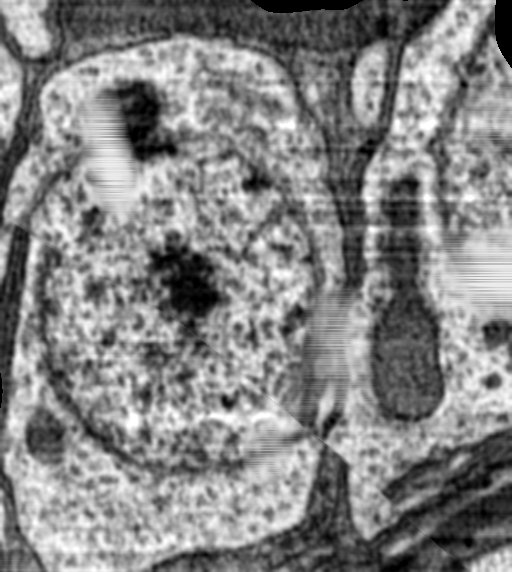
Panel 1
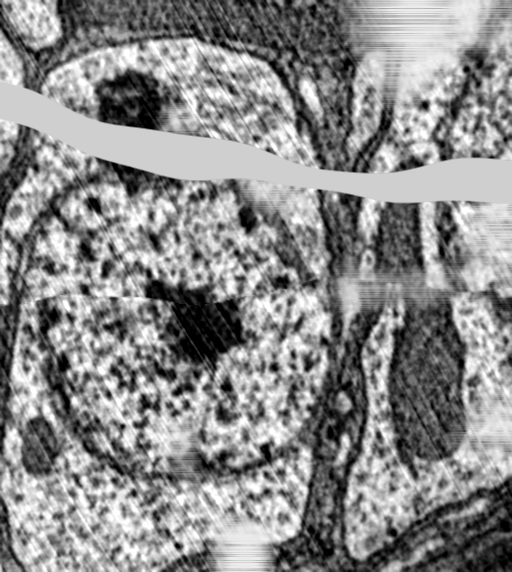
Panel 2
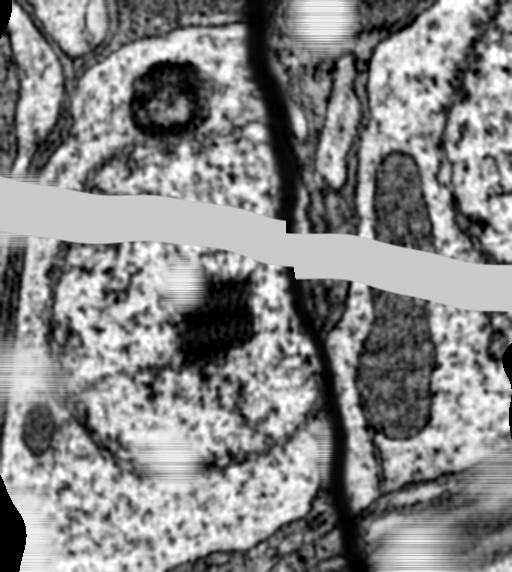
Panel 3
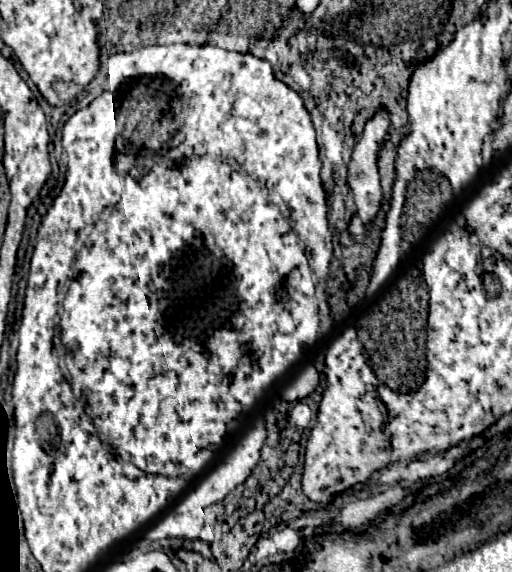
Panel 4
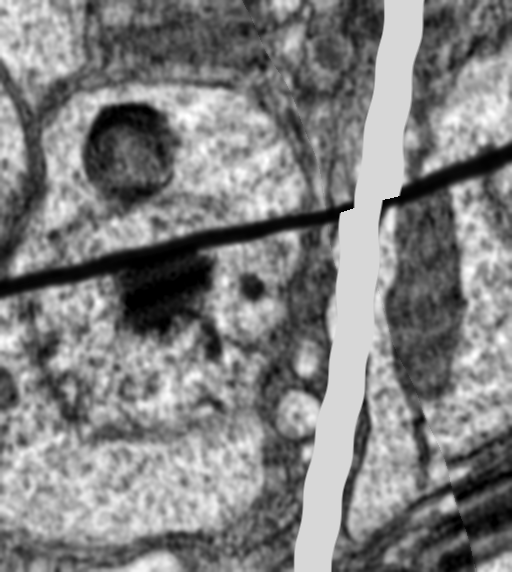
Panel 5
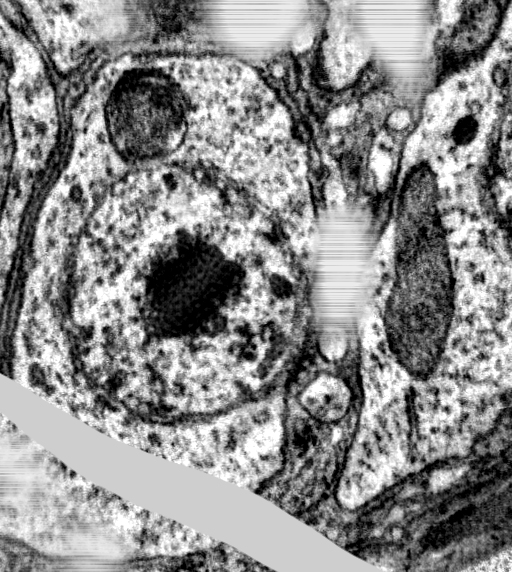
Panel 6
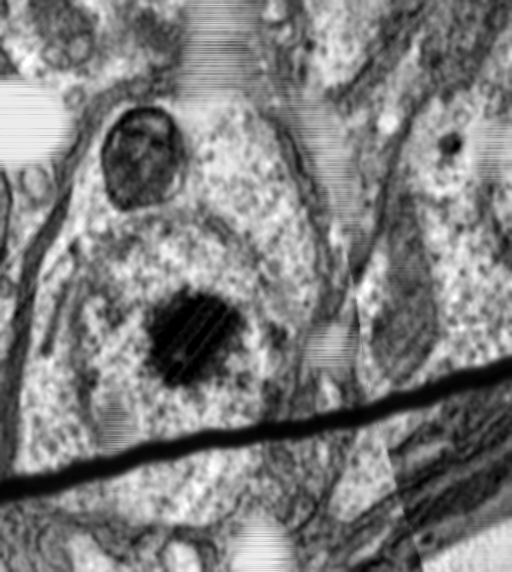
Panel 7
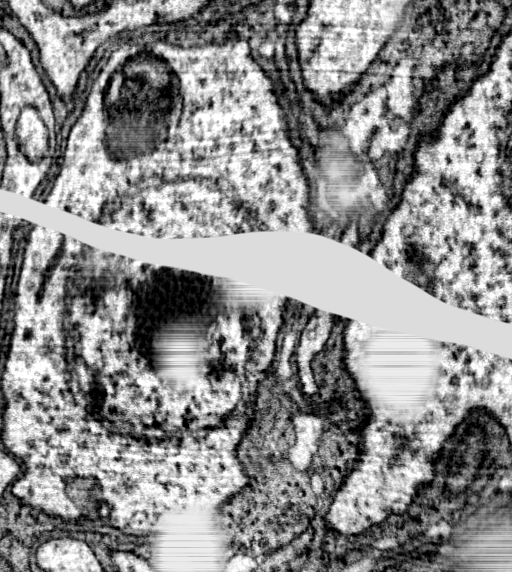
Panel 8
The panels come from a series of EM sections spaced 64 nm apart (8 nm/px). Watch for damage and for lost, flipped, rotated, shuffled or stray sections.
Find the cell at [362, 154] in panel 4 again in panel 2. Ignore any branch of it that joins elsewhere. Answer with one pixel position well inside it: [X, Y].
[368, 85]

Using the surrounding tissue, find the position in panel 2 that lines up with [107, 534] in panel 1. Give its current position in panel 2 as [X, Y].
[104, 553]

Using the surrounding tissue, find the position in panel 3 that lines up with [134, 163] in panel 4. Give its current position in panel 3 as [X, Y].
[153, 146]

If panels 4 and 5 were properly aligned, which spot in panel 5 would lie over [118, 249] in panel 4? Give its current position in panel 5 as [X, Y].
[92, 252]

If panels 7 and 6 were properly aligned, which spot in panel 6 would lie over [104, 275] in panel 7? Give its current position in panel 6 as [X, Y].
[104, 224]

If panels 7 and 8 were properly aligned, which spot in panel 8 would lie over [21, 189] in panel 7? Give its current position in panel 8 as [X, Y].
[18, 141]

